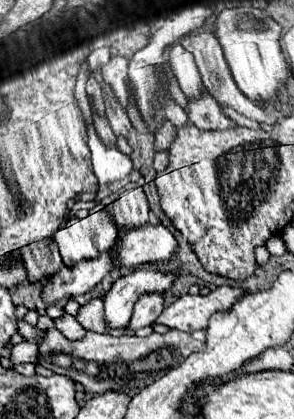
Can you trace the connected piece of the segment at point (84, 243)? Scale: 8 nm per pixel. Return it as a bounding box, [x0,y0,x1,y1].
[55,208,117,264]

